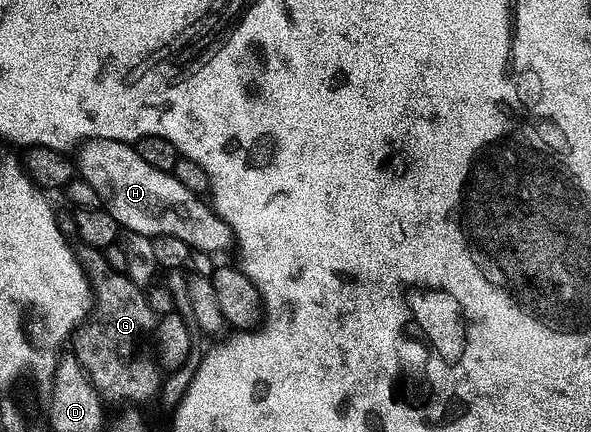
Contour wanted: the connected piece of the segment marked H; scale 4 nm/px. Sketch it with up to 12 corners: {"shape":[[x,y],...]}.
{"shape":[[87,141],[76,168],[123,230],[219,255],[234,233],[133,144]]}

